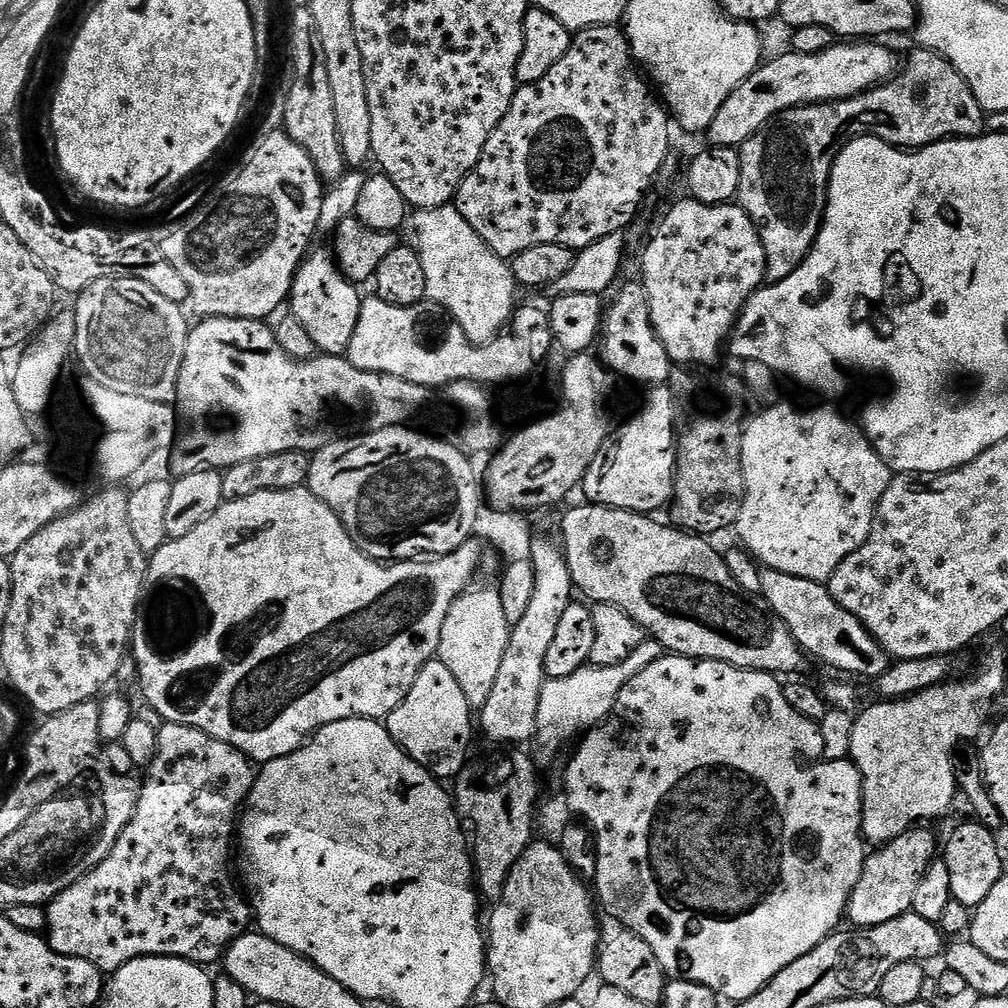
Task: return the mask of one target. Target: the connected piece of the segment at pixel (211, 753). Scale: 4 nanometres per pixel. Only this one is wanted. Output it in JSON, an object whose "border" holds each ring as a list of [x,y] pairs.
{"border":[[[161,723],[158,728],[158,750],[154,758],[149,762],[142,776],[140,797],[138,806],[134,810],[134,818],[118,834],[118,842],[114,842],[114,850],[94,870],[90,870],[74,886],[62,890],[47,905],[48,926],[46,939],[48,945],[58,954],[66,954],[74,958],[89,960],[101,974],[117,972],[126,962],[137,960],[143,956],[173,956],[179,960],[189,960],[191,964],[209,966],[221,959],[228,947],[240,936],[249,931],[254,920],[252,905],[240,893],[236,880],[232,877],[232,835],[236,832],[236,815],[245,807],[248,795],[252,793],[252,784],[256,780],[253,761],[249,760],[243,752],[226,742],[218,742],[210,734],[206,734],[197,728],[191,728],[185,724]]]}

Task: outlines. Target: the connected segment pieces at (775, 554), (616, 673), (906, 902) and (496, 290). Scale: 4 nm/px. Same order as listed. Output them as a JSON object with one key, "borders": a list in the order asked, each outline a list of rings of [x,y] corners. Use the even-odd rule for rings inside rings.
{"borders":[[[[779,402],[773,403],[771,406],[765,407],[763,410],[758,411],[760,413],[758,413],[752,421],[747,421],[747,423],[744,424],[744,437],[742,438],[742,466],[744,467],[746,494],[744,495],[744,501],[742,502],[742,514],[736,520],[734,528],[735,531],[740,531],[740,536],[742,539],[744,539],[744,541],[742,541],[743,547],[747,549],[747,551],[751,552],[753,557],[755,557],[755,559],[759,561],[759,563],[763,565],[764,568],[773,568],[774,570],[778,570],[782,574],[794,574],[798,578],[810,578],[811,580],[826,582],[834,574],[834,570],[838,570],[838,566],[842,566],[842,562],[846,558],[850,558],[850,554],[854,554],[854,550],[858,550],[860,547],[862,547],[866,542],[868,535],[872,533],[872,523],[874,522],[874,518],[876,517],[876,507],[878,506],[878,502],[882,498],[882,494],[886,494],[888,483],[892,481],[894,473],[892,469],[886,466],[884,459],[880,457],[872,448],[872,443],[870,443],[867,436],[865,436],[864,430],[860,427],[859,423],[852,421],[851,424],[851,422],[848,421],[842,413],[835,412],[835,410],[832,408],[791,408],[791,406],[788,404],[778,403]]],[[[646,638],[642,646],[638,646],[638,650],[634,650],[634,654],[626,658],[626,662],[618,662],[618,666],[585,666],[574,670],[570,678],[545,679],[542,698],[538,702],[535,743],[540,743],[548,752],[556,752],[563,744],[570,743],[572,739],[575,741],[581,734],[595,728],[612,713],[622,686],[626,686],[626,682],[630,682],[634,674],[642,674],[642,670],[646,670],[650,662],[658,662],[658,658],[665,654],[666,650],[657,640]]],[[[917,826],[894,838],[889,844],[879,845],[876,852],[864,861],[862,878],[848,899],[847,923],[856,928],[873,928],[882,926],[902,914],[912,911],[915,888],[926,874],[927,868],[938,856],[938,840],[931,832],[931,827]]],[[[454,206],[425,208],[417,211],[415,216],[414,247],[422,258],[422,271],[426,273],[427,299],[442,305],[445,312],[456,319],[458,326],[462,326],[472,344],[487,346],[505,331],[517,307],[518,285],[509,261],[494,254]]]]}

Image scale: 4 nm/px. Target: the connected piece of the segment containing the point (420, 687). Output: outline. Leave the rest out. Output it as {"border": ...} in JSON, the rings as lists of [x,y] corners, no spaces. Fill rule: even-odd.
{"border":[[[438,658],[422,666],[418,678],[414,678],[414,686],[410,686],[410,694],[406,694],[406,698],[402,698],[399,706],[386,717],[386,727],[397,746],[441,782],[459,776],[464,765],[469,763],[468,747],[472,744],[472,728],[474,732],[474,709],[466,702],[466,694],[462,694],[458,678],[454,678],[454,674],[450,674],[450,669]]]}

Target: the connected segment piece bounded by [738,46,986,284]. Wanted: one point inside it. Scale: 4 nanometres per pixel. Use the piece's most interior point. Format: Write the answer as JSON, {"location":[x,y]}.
{"location":[786,167]}

